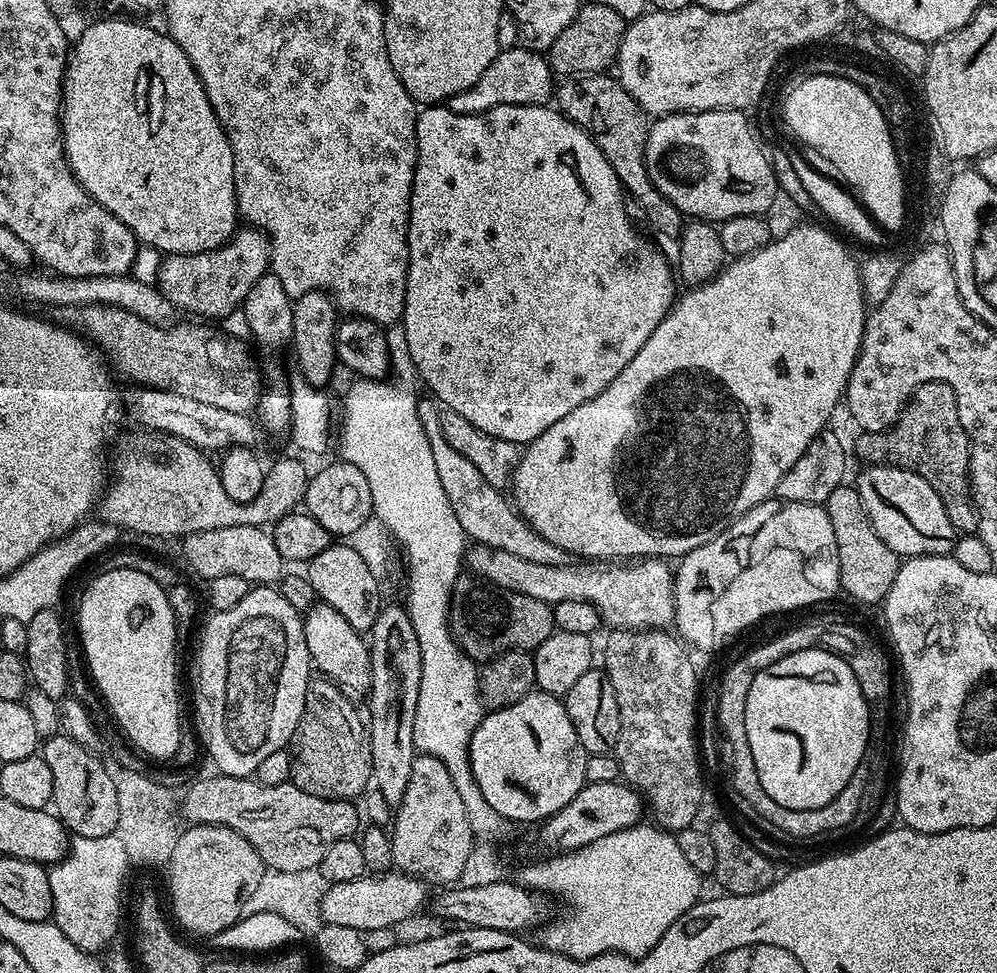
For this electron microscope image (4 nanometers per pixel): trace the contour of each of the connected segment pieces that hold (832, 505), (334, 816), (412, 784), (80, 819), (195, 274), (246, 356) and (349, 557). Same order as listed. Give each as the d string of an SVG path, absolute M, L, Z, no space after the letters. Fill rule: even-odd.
M851 483L837 486L822 507L828 511L830 526L834 526L834 542L838 542L838 566L843 595L853 596L860 604L879 605L886 598L890 586L894 586L894 578L902 563L901 557L890 550L882 538L878 538L878 530L874 530L866 514L866 506L862 506L862 498Z
M212 774L189 796L188 815L200 824L217 824L242 834L269 869L300 871L319 869L329 846L357 835L361 824L356 806L351 800L311 796L291 782L264 785L256 778Z
M423 754L414 756L406 792L402 795L400 804L394 808L394 814L396 821L390 827L393 865L405 876L415 876L432 886L455 885L462 870L466 870L466 862L474 847L474 833L472 819L466 814L466 806L462 806L462 798L454 786L454 778L450 778L450 770L446 770L446 766L438 758Z
M57 734L47 737L42 744L42 755L46 766L50 766L50 774L54 778L54 794L51 807L55 815L59 816L60 823L68 829L72 836L82 838L106 838L116 832L119 820L118 795L114 784L107 773L105 761L92 753L91 747L74 742L74 738Z
M240 226L220 248L194 254L165 255L157 272L156 284L173 309L182 308L198 315L195 317L209 316L216 320L219 316L230 315L235 308L237 311L243 305L254 282L269 271L271 258L269 237L259 228Z
M74 304L68 308L55 309L55 319L61 325L75 330L85 340L91 342L106 357L107 363L117 373L129 376L129 381L146 388L170 390L174 394L182 394L182 398L194 398L197 402L206 402L209 406L218 406L221 410L234 410L234 414L251 413L260 400L262 368L256 365L254 357L240 340L231 340L228 336L219 336L212 328L203 328L203 323L151 324L118 306L109 304Z
M333 542L326 550L322 550L322 554L307 561L306 568L307 578L314 586L317 597L323 603L334 606L334 610L338 610L338 614L342 614L342 618L346 618L346 622L350 622L356 632L371 633L382 607L382 584L370 574L369 567L362 562L358 551L348 542Z

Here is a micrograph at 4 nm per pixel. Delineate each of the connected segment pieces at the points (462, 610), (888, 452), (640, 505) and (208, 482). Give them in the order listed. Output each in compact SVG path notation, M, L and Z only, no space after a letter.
M468 574L461 575L452 586L448 627L452 630L456 645L473 662L487 662L503 652L535 653L536 648L557 631L552 605L514 590L497 588L487 582L474 582Z
M926 380L916 387L914 399L905 404L895 424L885 432L859 433L856 452L868 464L893 464L930 482L950 514L950 522L960 534L980 531L980 512L970 487L972 446L960 421L960 407L954 390L942 380Z
M801 223L787 236L773 239L749 256L733 259L707 284L689 287L688 293L685 296L683 293L673 303L654 334L646 338L642 350L630 358L626 370L622 370L622 374L618 374L618 378L614 378L614 382L610 382L602 394L590 398L590 402L582 402L582 406L570 410L566 418L558 418L550 430L523 449L512 472L510 496L516 511L539 536L544 536L573 557L679 558L722 534L722 530L729 528L754 506L773 499L786 470L790 470L794 462L802 458L806 446L810 446L814 437L829 427L828 419L835 414L839 404L841 407L864 337L866 301L857 257L852 257L847 246L838 237L831 236L827 227L824 228Z
M144 434L148 436L140 436L137 440L132 440L124 448L124 453L120 456L120 461L116 464L116 484L109 483L105 487L99 501L98 501L98 513L100 512L99 519L105 524L112 524L116 528L123 530L125 533L132 532L136 536L140 535L170 535L183 538L194 534L195 532L205 532L206 530L222 530L226 526L254 526L255 528L264 528L265 526L275 525L277 520L282 519L288 512L295 512L303 505L304 495L308 489L308 481L310 479L310 472L304 469L304 464L300 460L295 460L294 457L288 456L285 460L277 462L273 468L264 477L264 485L261 488L261 492L257 494L253 503L240 504L235 501L234 498L230 498L229 494L226 494L225 487L222 486L220 476L217 472L217 465L208 461L211 460L201 449L195 448L193 444L187 444L182 438L177 436L166 436L163 434Z

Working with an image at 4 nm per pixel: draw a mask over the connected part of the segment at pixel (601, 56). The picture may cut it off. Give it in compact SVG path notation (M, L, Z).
M595 2L581 3L574 22L554 38L552 47L547 49L546 59L556 74L583 74L586 72L607 73L615 65L616 55L620 53L626 21L614 10L598 6Z

